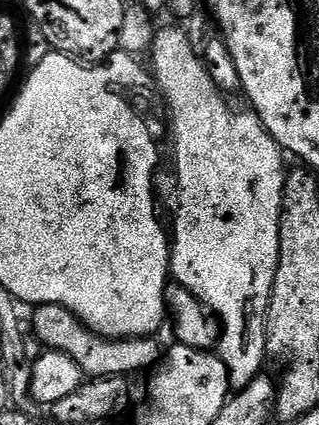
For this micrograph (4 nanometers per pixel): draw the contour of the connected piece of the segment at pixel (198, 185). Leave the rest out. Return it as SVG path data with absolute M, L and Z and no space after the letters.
M161 28L152 40L150 58L152 57L151 72L156 77L156 85L168 104L168 117L172 120L172 173L168 173L159 182L158 189L162 194L162 205L172 209L172 225L170 221L170 277L173 282L186 288L196 296L200 304L207 307L211 312L216 312L218 324L221 328L218 342L218 355L226 363L228 372L228 384L233 390L244 389L254 378L261 376L260 369L266 362L266 350L268 347L267 332L262 331L268 315L268 300L274 287L274 275L278 267L278 251L280 250L280 204L282 203L282 191L284 190L284 178L286 176L285 154L282 152L278 142L266 131L266 127L260 124L255 113L247 108L235 109L229 98L214 83L214 79L208 73L203 60L192 50L188 37L180 29Z

